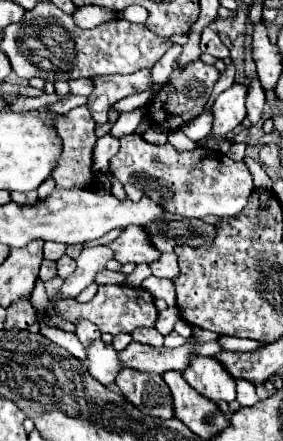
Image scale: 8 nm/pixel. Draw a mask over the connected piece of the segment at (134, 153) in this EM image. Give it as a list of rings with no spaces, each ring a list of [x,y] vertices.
[[[136,132],[120,138],[120,152],[110,160],[110,170],[124,184],[130,200],[140,200],[144,194],[162,196],[172,186],[176,196],[172,198],[172,204],[168,204],[168,212],[188,218],[204,218],[208,214],[222,218],[236,216],[246,208],[248,198],[254,192],[252,174],[244,162],[204,148],[178,152],[170,142],[150,144]]]

